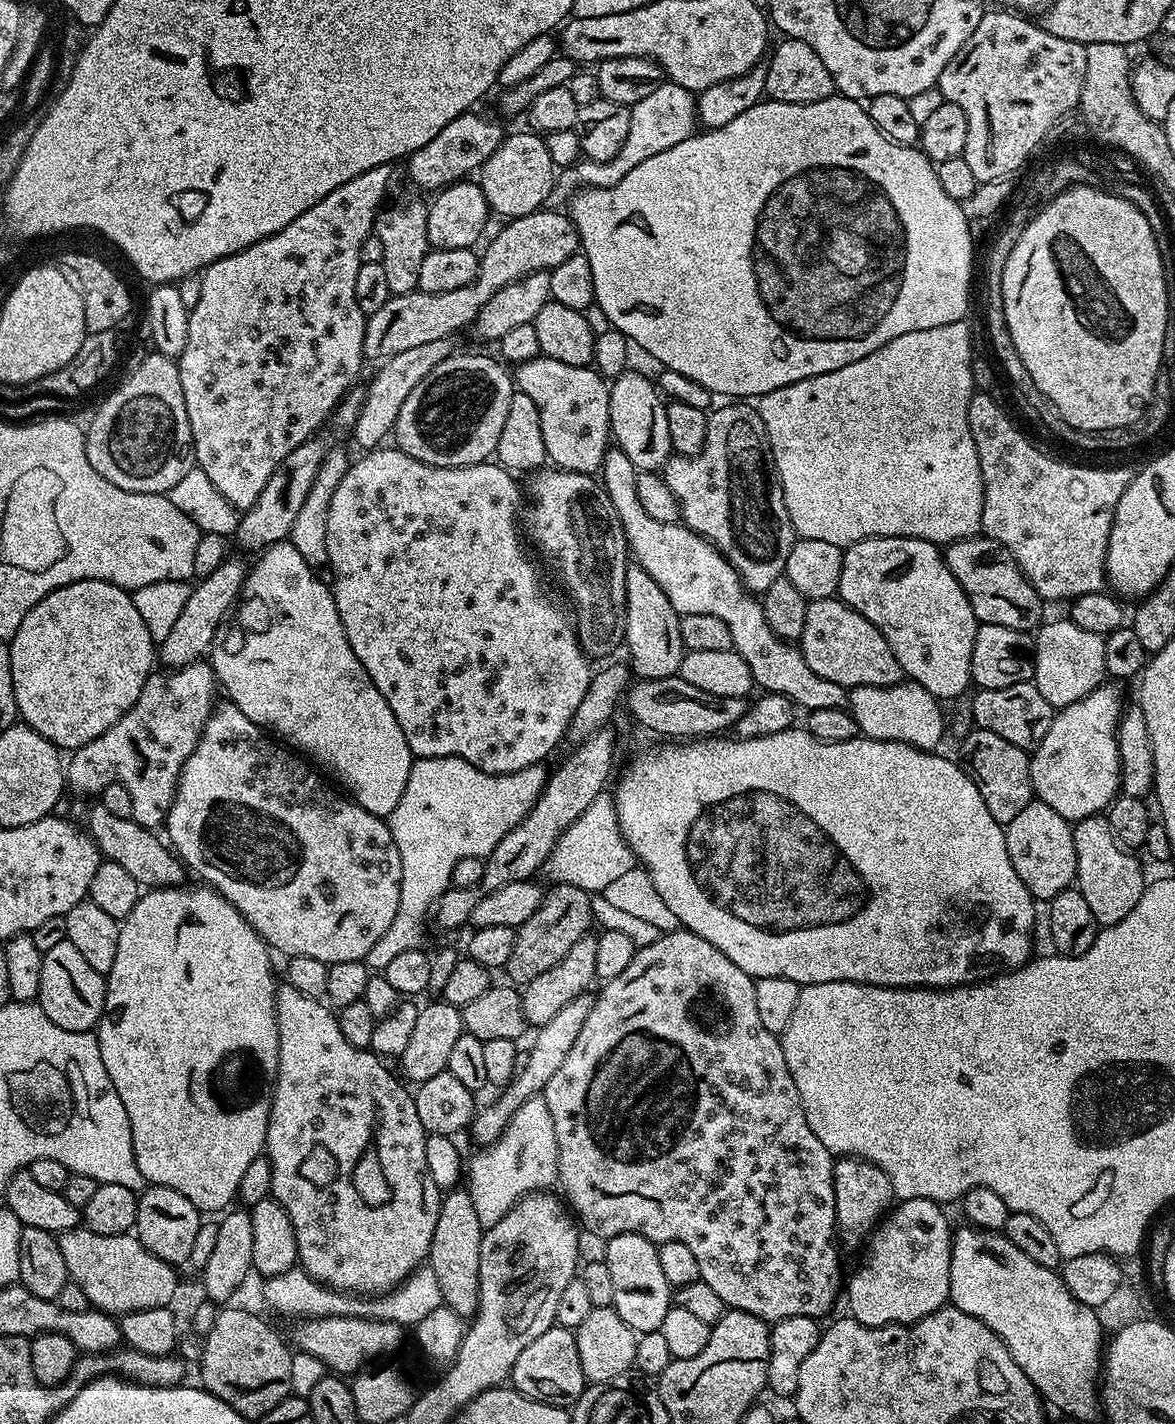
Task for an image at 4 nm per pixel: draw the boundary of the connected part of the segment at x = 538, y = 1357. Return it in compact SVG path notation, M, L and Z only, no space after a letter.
M553 1326L546 1330L546 1334L538 1334L538 1338L534 1338L534 1342L518 1354L518 1362L514 1362L512 1367L510 1384L526 1398L543 1404L553 1404L559 1408L575 1405L586 1387L582 1362L578 1362L575 1331Z

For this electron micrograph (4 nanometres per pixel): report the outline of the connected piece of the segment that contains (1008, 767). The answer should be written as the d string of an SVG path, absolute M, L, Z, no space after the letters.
M973 727L972 733L965 738L960 744L959 763L962 765L968 777L974 782L974 786L978 786L978 794L982 794L982 802L986 802L986 810L990 810L1000 825L1006 826L1010 822L1014 822L1015 816L1026 810L1026 806L1032 803L1034 793L1032 790L1032 761L1029 753L1025 749L1014 746L1014 742L1006 742L1006 738L994 734L985 728Z

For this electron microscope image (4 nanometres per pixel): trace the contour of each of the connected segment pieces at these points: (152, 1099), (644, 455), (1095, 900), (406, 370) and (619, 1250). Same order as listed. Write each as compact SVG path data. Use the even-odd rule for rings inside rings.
M173 886L145 891L134 910L130 910L130 914L122 921L118 934L118 954L114 957L114 966L106 973L104 1012L100 1015L98 1035L102 1066L106 1066L106 1074L110 1074L114 1090L118 1090L122 1106L126 1106L126 1114L130 1118L130 1134L134 1142L134 1158L145 1181L149 1185L157 1184L170 1190L178 1190L178 1194L190 1198L190 1202L194 1202L194 1206L199 1208L201 1213L220 1214L231 1205L228 1204L231 1200L237 1199L242 1174L246 1174L250 1162L254 1162L254 1158L265 1151L264 1139L272 1105L272 1085L276 1082L278 1070L278 979L276 980L275 974L272 973L273 953L264 943L264 939L252 929L245 916L215 888L188 887Z
M625 370L613 379L609 390L609 426L615 447L630 458L641 472L663 469L668 457L673 455L670 430L666 426L666 400L659 387L640 372Z
M1107 815L1075 821L1072 833L1076 851L1075 887L1080 889L1082 898L1086 898L1100 928L1109 928L1122 922L1122 918L1126 918L1126 914L1130 914L1130 910L1138 906L1138 898L1142 898L1146 887L1146 879L1144 880L1139 862L1110 830Z
M451 335L446 338L438 338L437 341L425 342L423 345L414 346L413 349L402 350L401 353L392 355L390 359L383 361L377 368L378 372L365 387L364 407L360 411L359 418L353 424L352 434L355 442L362 450L377 448L383 443L387 435L393 433L398 418L398 412L403 402L414 390L418 382L422 380L439 362L457 353L456 338Z
M618 1234L607 1237L604 1265L610 1270L614 1282L614 1302L618 1318L626 1322L633 1332L658 1332L674 1304L674 1290L662 1274L658 1263L658 1247L642 1234Z

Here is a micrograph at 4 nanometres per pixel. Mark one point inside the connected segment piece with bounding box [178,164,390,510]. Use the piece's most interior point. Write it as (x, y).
(277, 339)

